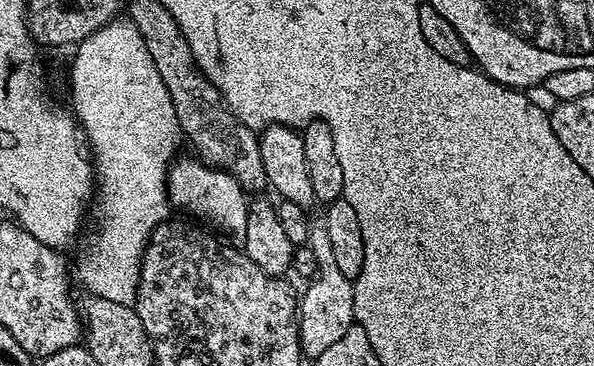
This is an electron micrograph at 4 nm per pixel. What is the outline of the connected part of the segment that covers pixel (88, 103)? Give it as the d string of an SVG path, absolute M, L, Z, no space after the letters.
M117 19L112 24L94 31L85 41L75 46L72 57L72 105L79 126L84 130L90 160L94 166L94 201L96 205L96 233L88 237L88 246L80 253L80 277L93 297L111 299L114 303L132 305L140 282L140 264L144 247L152 232L169 220L168 171L182 142L178 115L162 75L152 68L150 51L142 43L142 35L130 23Z

